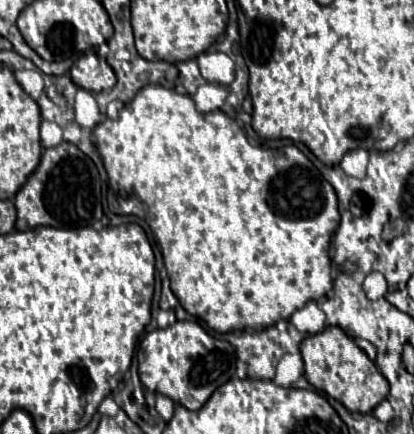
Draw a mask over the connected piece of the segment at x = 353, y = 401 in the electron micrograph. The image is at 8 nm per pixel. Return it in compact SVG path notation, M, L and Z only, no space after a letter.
M328 326L320 334L306 336L300 344L300 354L306 366L306 380L320 392L336 398L350 412L368 414L388 396L388 380L378 372L376 364L366 356L356 342L346 336L338 326Z

